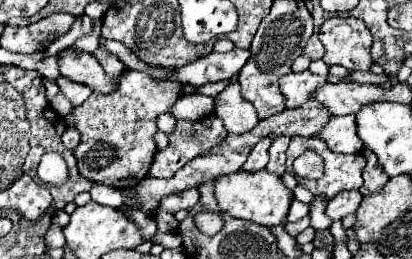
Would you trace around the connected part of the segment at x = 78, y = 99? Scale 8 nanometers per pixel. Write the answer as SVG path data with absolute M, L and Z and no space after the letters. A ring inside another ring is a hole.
M59 75L59 79L57 79L57 85L59 85L61 93L63 93L63 95L65 95L65 97L67 97L71 103L73 103L73 107L81 105L83 101L87 100L87 97L92 92L90 87L69 81L69 79L65 79L63 75Z

